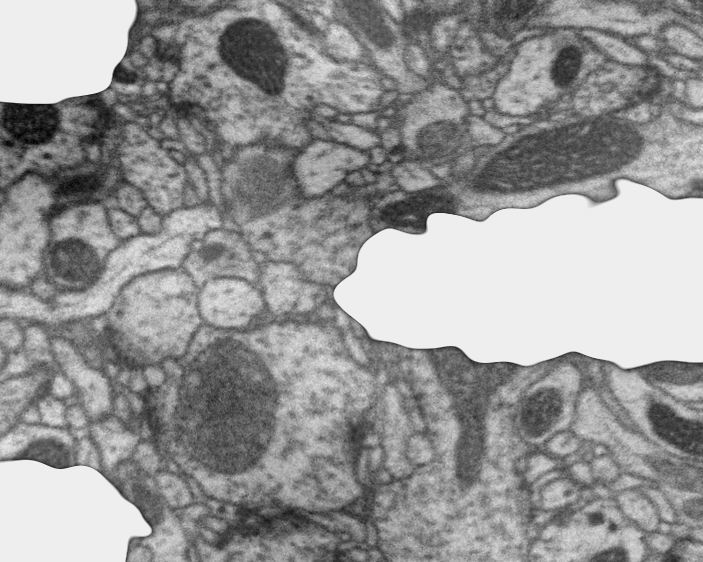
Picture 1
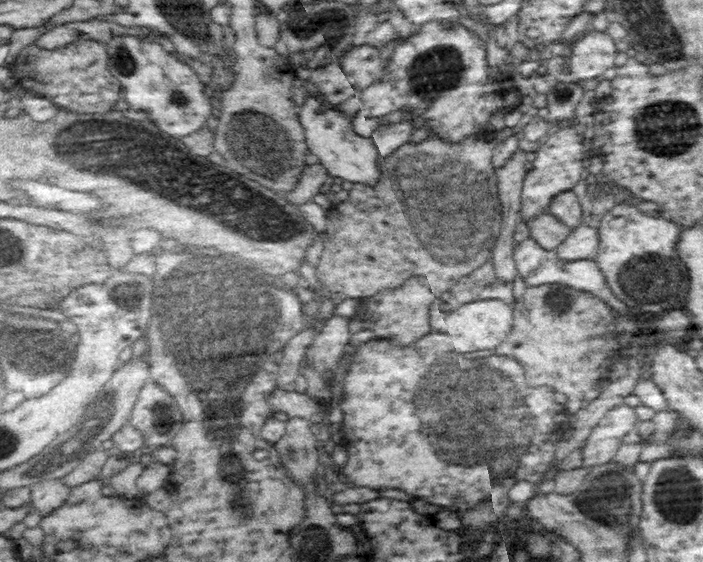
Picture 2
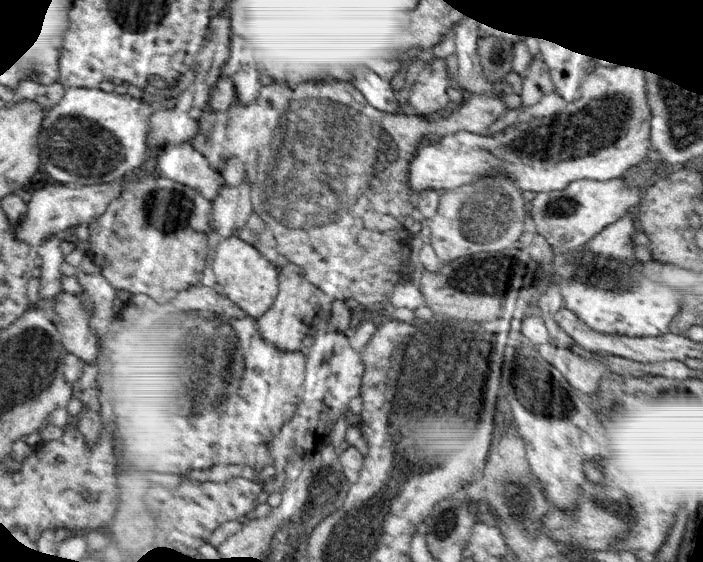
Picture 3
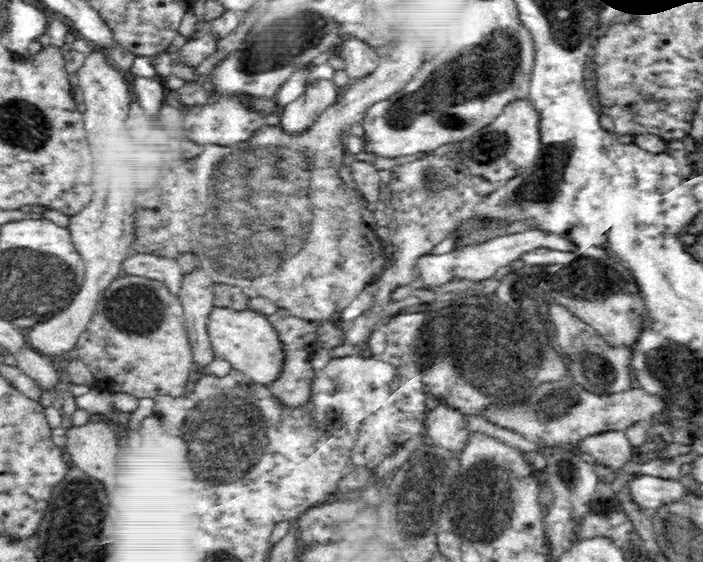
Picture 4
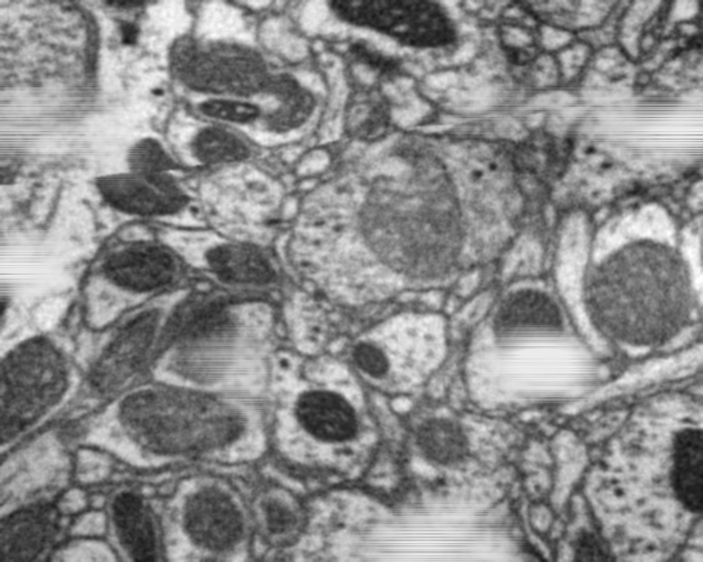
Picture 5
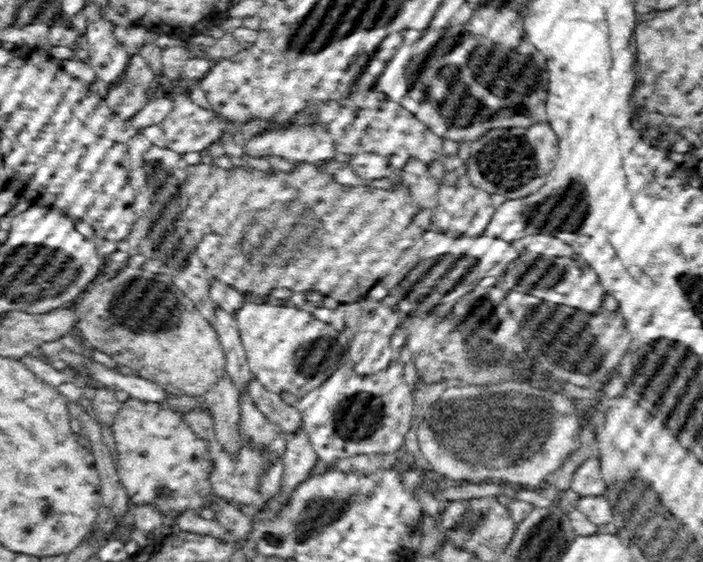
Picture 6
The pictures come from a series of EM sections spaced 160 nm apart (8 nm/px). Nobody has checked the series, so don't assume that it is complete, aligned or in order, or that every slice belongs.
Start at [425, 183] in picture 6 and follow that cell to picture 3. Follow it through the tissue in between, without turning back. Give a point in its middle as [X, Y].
[470, 76]

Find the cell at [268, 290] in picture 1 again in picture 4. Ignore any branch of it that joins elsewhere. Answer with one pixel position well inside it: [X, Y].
[300, 338]

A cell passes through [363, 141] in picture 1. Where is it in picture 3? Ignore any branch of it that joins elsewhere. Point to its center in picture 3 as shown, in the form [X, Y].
[377, 91]

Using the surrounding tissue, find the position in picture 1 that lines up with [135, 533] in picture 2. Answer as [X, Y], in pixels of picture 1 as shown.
[563, 542]

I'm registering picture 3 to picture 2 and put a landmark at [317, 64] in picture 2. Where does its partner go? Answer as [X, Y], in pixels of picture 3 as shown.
[466, 101]

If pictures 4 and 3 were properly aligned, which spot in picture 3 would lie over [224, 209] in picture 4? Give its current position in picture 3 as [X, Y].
[292, 158]

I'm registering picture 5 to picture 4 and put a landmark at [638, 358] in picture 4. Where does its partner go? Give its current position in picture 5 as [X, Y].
[68, 366]

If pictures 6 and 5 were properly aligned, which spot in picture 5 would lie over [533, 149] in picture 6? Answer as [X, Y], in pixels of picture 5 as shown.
[192, 141]

